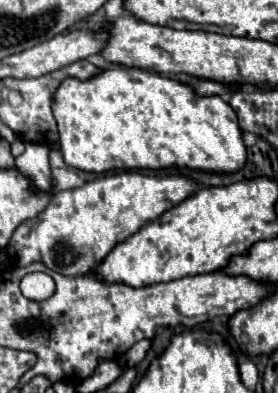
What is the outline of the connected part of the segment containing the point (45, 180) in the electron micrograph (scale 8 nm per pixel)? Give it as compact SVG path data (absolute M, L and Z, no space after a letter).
M26 144L24 154L16 158L16 168L32 180L36 190L48 190L52 186L52 174L48 164L46 144Z

